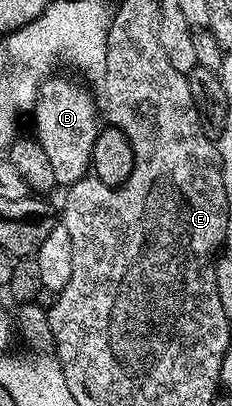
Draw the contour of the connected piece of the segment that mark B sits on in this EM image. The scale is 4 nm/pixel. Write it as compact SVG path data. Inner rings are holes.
M50 78L41 85L37 103L33 106L31 119L35 138L47 150L51 158L51 170L55 170L58 185L71 185L90 171L91 150L99 131L97 112L93 100L85 88L73 80Z

